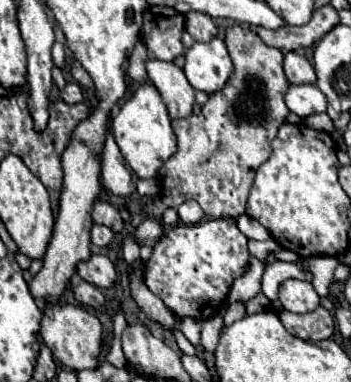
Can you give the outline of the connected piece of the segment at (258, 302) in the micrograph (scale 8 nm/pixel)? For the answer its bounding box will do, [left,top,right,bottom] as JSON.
[245,293,271,315]

